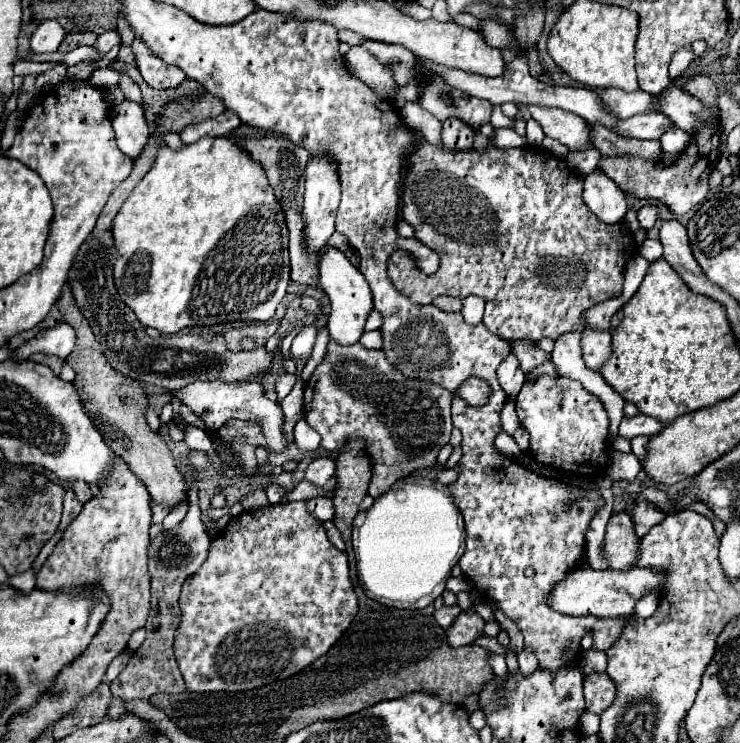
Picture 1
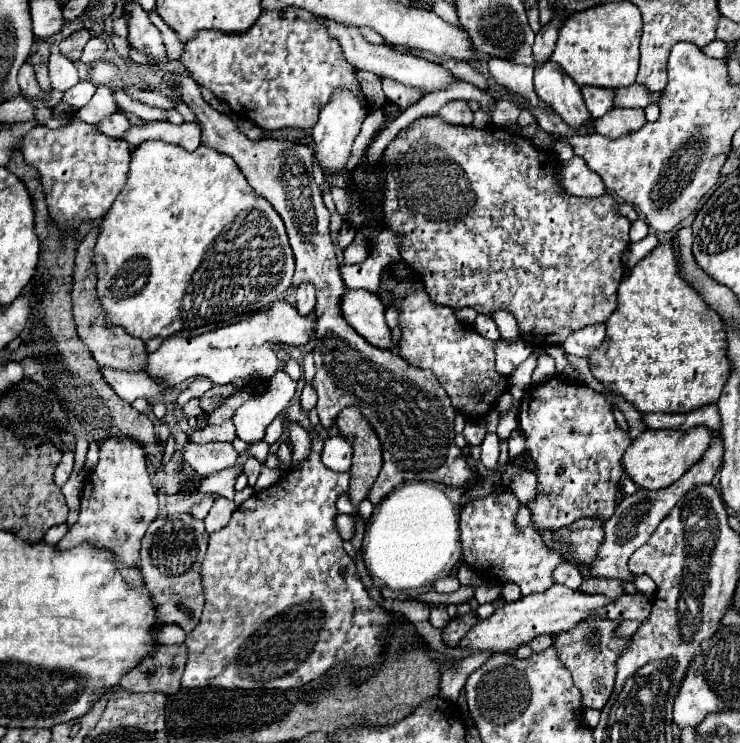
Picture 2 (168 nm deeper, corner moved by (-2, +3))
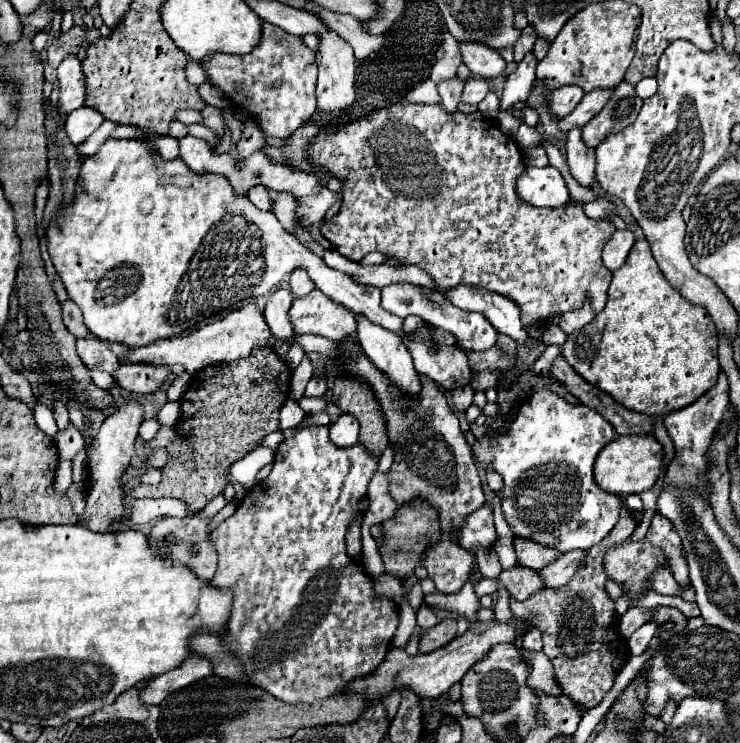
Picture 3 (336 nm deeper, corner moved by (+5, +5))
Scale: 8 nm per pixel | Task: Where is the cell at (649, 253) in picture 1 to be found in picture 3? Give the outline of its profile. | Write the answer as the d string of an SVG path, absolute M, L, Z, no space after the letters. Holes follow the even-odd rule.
M616 230L616 234L610 238L608 246L604 246L604 266L610 270L618 270L624 260L628 258L636 238L630 230Z

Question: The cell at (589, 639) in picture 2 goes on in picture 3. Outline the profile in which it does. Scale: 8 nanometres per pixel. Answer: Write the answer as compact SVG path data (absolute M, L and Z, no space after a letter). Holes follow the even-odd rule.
M626 506L622 508L618 524L622 524L624 530L612 528L604 542L592 546L586 564L566 586L544 588L526 602L518 602L510 596L512 614L532 614L532 618L536 618L536 628L540 628L544 636L544 654L554 664L558 686L568 698L584 704L584 708L594 708L602 702L628 658L628 642L616 630L616 602L606 592L604 572L606 552L622 544L636 528L634 516Z

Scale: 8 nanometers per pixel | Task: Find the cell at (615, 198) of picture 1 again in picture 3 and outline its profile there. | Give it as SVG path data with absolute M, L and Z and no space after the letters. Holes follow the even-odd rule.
M526 168L518 178L518 196L532 206L556 208L570 200L570 190L558 168Z

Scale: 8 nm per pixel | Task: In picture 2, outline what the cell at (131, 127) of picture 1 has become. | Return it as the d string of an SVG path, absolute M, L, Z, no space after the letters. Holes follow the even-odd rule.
M119 112L111 114L111 116L107 116L95 124L95 128L99 128L99 132L103 132L105 136L113 136L113 138L119 138L129 126L131 126L129 120Z

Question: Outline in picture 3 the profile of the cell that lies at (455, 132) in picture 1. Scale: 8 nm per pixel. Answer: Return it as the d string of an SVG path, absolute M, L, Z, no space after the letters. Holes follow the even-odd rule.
M454 78L454 80L444 80L438 84L438 92L440 92L440 106L448 112L448 114L454 114L458 110L458 104L460 104L460 96L462 96L462 86L464 82L460 78Z

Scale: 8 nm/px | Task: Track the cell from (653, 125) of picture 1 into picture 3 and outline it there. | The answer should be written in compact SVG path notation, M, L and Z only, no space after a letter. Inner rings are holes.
M620 82L612 94L612 98L608 100L608 104L604 106L604 110L600 110L600 114L596 114L582 130L584 130L584 142L588 142L588 146L598 146L600 140L604 140L610 134L616 134L620 130L624 130L626 126L630 126L638 112L642 108L642 98L636 96L634 86L628 82Z

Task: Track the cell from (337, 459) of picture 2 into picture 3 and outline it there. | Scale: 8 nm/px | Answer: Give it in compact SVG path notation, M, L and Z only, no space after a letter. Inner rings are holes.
M342 414L334 424L330 424L330 442L340 448L354 446L358 442L358 422L350 414Z

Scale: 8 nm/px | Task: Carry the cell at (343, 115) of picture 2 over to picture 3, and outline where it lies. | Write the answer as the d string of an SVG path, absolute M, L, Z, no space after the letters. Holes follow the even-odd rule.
M328 30L318 36L320 48L318 48L318 112L334 114L334 112L350 112L356 104L356 66L354 66L354 54L348 42L344 42L334 30Z

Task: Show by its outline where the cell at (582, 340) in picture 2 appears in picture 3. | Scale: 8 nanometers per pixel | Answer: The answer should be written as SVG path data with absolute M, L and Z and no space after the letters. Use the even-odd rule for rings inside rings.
M586 298L584 301L584 308L582 308L582 310L574 310L574 312L562 314L562 318L560 318L558 326L564 330L564 334L566 334L566 336L570 336L572 332L576 332L576 330L580 330L580 328L584 328L586 324L590 324L590 322L592 322L594 314L592 314L590 304L590 298Z

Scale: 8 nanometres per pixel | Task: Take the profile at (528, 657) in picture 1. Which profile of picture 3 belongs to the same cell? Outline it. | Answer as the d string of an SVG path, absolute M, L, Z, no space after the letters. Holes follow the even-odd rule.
M536 628L536 630L530 630L526 636L524 636L524 648L528 648L528 650L542 650L542 634L540 634L540 630Z

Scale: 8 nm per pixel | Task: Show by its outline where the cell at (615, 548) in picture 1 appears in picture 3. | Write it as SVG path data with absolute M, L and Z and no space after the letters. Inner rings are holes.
M516 538L514 552L518 556L518 562L524 562L524 566L534 568L534 570L542 570L544 566L548 566L550 562L554 562L556 558L562 556L560 550L534 542L532 538Z

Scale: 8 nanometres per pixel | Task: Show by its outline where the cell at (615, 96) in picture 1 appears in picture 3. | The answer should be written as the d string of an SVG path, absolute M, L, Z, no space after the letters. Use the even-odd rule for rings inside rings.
M562 86L562 88L552 92L550 112L556 118L564 118L566 114L570 114L580 104L582 96L584 96L584 90L580 90L580 86Z

